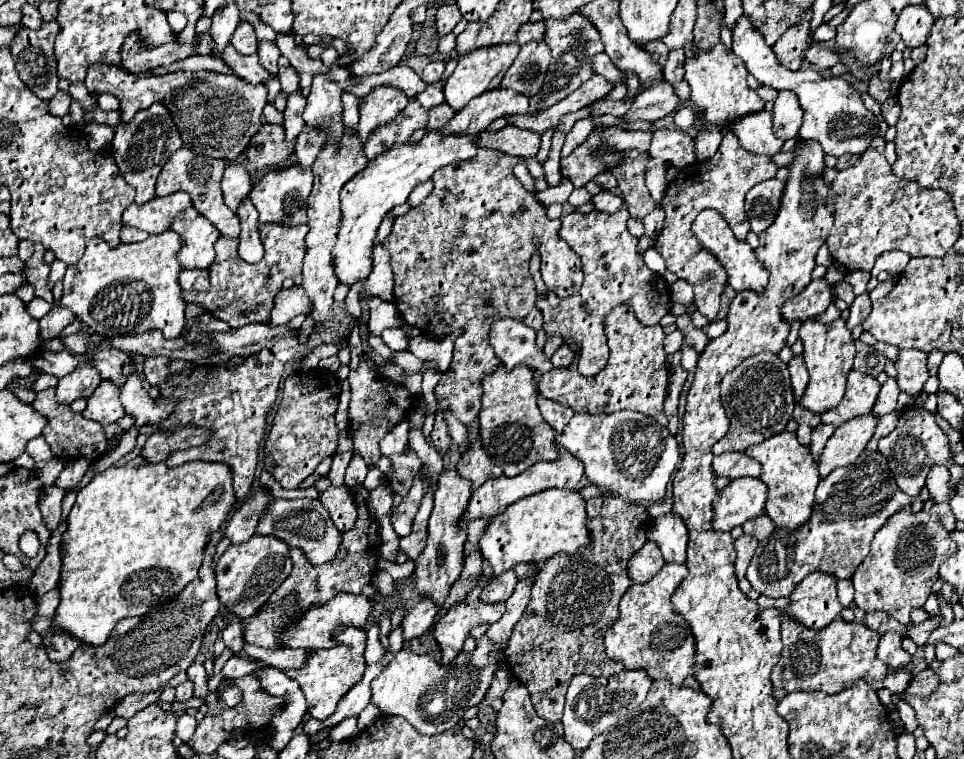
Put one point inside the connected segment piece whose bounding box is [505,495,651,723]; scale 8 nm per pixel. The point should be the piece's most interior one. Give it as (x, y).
(575, 600)

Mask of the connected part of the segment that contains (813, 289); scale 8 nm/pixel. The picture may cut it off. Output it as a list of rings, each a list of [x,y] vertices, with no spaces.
[[[815,279],[803,289],[803,293],[795,295],[783,305],[781,315],[785,317],[787,323],[793,323],[793,321],[803,323],[807,319],[815,319],[817,315],[821,315],[831,301],[833,297],[831,297],[829,285],[823,279]]]

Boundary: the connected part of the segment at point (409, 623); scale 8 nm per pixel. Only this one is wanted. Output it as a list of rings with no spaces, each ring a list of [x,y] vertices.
[[[421,597],[421,601],[403,617],[403,637],[413,639],[423,635],[433,625],[437,613],[439,605],[431,597]]]

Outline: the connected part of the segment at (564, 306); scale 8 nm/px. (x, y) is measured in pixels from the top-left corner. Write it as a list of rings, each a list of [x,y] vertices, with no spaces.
[[[623,203],[621,209],[615,213],[601,213],[591,211],[587,215],[583,213],[569,213],[563,215],[559,237],[569,243],[569,247],[579,255],[583,263],[585,281],[577,295],[569,299],[561,299],[551,291],[545,291],[545,283],[539,273],[539,251],[533,253],[531,259],[531,275],[537,283],[539,295],[537,295],[537,307],[541,309],[545,317],[545,331],[547,337],[559,333],[565,337],[565,341],[575,341],[581,345],[581,357],[579,357],[579,371],[583,375],[597,375],[609,359],[609,347],[607,337],[603,331],[603,317],[621,303],[629,303],[635,309],[637,319],[643,325],[657,325],[665,313],[671,309],[671,293],[669,285],[657,277],[643,261],[643,257],[637,253],[637,237],[633,237],[627,231],[627,219],[629,211]]]

